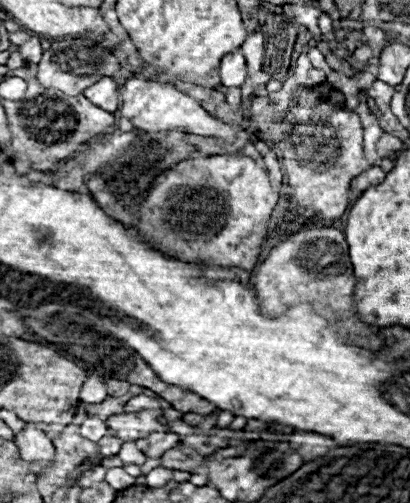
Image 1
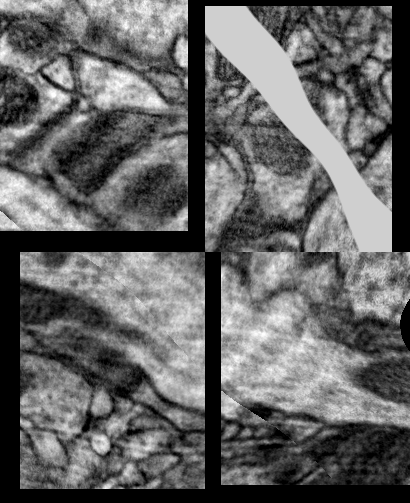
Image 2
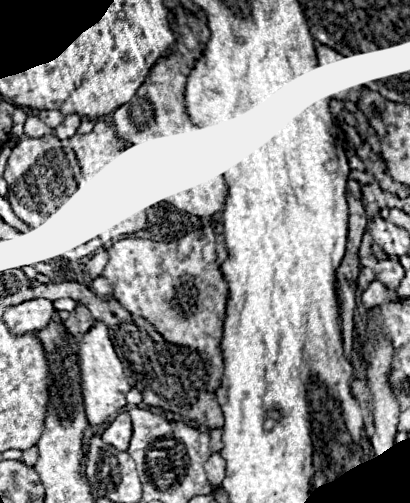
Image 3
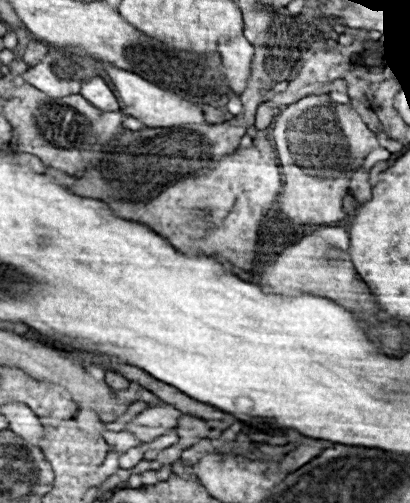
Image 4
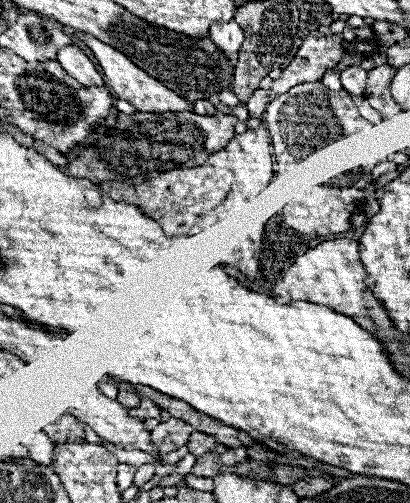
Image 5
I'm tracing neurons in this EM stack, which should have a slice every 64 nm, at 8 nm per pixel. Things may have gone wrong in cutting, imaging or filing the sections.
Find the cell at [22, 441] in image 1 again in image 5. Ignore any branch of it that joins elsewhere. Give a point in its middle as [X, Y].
[41, 449]

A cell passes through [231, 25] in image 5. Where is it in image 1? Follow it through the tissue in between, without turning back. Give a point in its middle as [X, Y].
[234, 68]

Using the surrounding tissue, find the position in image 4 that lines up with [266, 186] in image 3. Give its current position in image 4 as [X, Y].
[254, 336]

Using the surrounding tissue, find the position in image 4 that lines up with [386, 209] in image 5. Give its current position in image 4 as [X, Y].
[379, 198]

